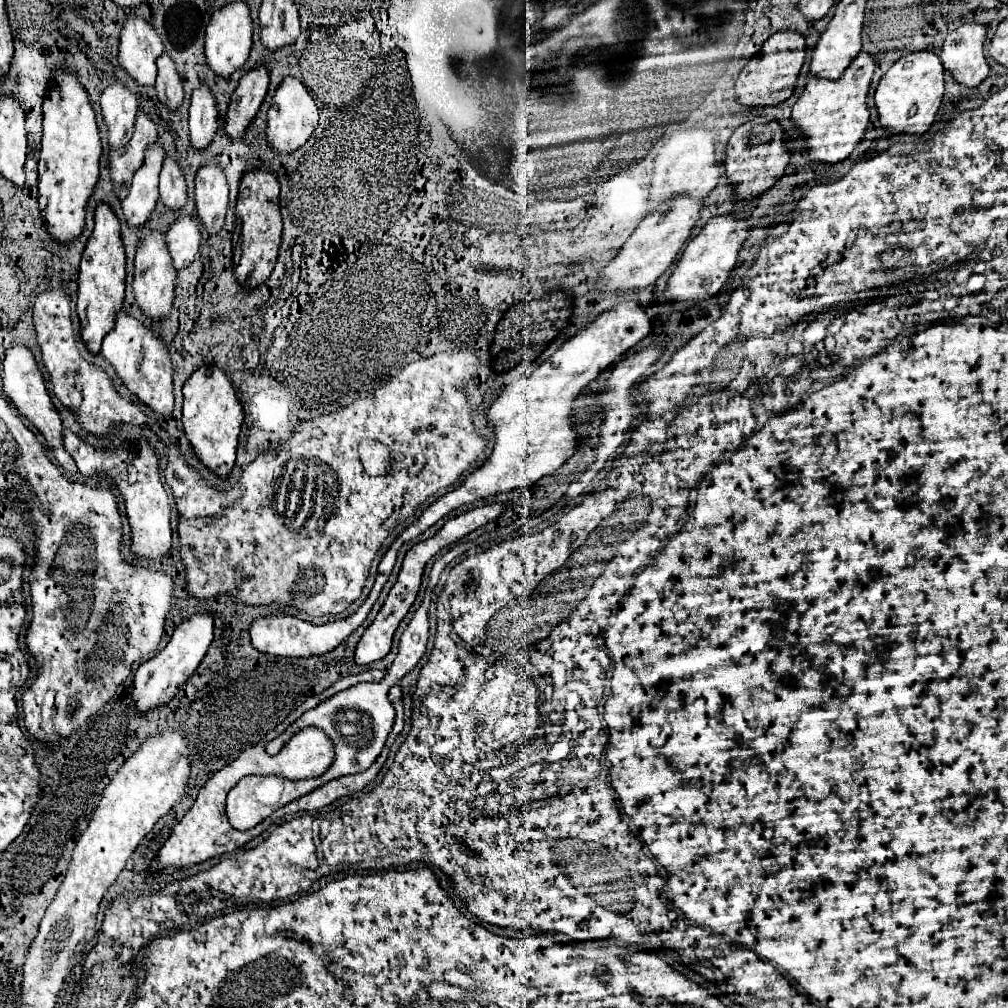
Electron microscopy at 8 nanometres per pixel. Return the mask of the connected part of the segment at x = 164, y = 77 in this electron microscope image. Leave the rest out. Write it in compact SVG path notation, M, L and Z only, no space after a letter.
M165 52L157 58L157 68L159 68L159 76L155 82L157 96L163 104L167 104L173 110L183 102L185 94L181 90L181 76L177 74L177 66L173 66L173 58L169 58L169 54Z

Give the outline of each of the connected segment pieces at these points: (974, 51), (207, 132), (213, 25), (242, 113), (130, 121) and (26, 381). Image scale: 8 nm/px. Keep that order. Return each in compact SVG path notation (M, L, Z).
M967 22L947 34L941 50L941 62L959 84L975 88L987 78L989 64L983 54L985 38L987 24L979 22Z
M201 82L197 90L191 94L191 104L189 104L189 134L191 134L191 144L195 148L207 148L209 142L213 140L213 134L217 130L217 102L211 94L211 88Z
M229 2L221 10L213 12L213 20L205 30L205 58L215 74L223 78L231 76L237 68L245 64L251 46L253 46L253 20L251 10L249 6L245 6L245 2Z
M263 64L251 68L239 80L239 86L231 96L231 104L227 110L227 124L225 124L225 130L231 138L241 138L241 134L257 114L267 94L267 86L269 86L269 70Z
M119 80L109 84L101 94L101 110L109 128L109 146L121 148L133 134L135 114L139 110L135 94Z
M23 342L19 344L13 344L7 348L5 352L5 360L3 360L3 392L7 398L11 398L11 402L17 406L17 410L31 422L39 428L39 432L45 436L47 440L47 446L51 448L53 456L57 458L57 462L69 470L69 472L77 472L77 466L73 462L73 456L69 456L69 452L65 450L63 446L63 436L61 436L61 416L59 416L59 410L53 406L51 402L51 396L47 392L47 386L45 386L45 378L41 374L41 370L37 368L37 362L35 362L35 356L31 352L31 348Z

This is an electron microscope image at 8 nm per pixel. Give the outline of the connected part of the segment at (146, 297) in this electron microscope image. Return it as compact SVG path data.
M149 230L143 238L139 238L139 244L137 244L135 280L133 280L133 292L135 292L137 304L149 318L161 320L161 318L169 316L171 304L173 304L175 278L177 278L177 270L173 268L173 258L171 258L167 242L165 242L165 232Z

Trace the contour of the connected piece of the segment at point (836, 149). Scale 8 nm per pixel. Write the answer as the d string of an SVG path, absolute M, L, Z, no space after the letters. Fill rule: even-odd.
M861 50L857 58L847 66L845 74L837 80L827 78L809 78L801 98L795 102L791 118L795 126L807 136L807 148L811 152L813 162L841 162L845 160L853 148L863 138L869 124L869 106L867 92L871 84L871 76L875 70L875 60L869 52Z

